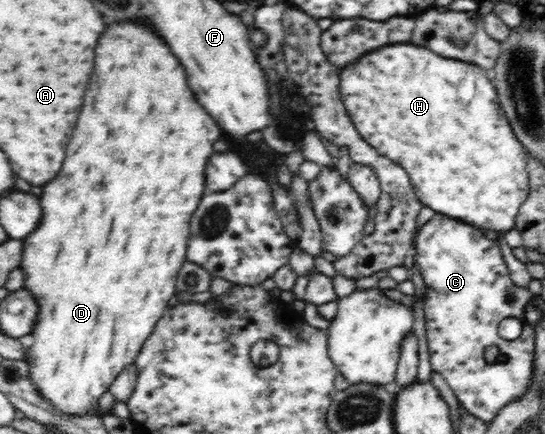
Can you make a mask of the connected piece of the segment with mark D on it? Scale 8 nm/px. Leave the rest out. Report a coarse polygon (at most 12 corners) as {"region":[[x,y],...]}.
{"region":[[112,23],[23,239],[30,381],[98,401],[177,293],[220,139]]}

